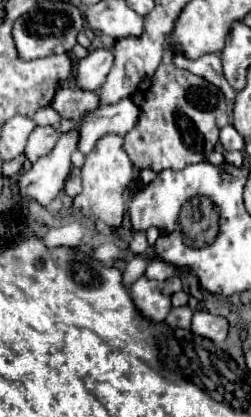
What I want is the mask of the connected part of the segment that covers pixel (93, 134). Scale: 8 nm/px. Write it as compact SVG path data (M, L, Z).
M122 98L116 104L100 106L98 110L86 114L80 124L76 120L60 120L60 132L68 132L78 126L78 150L82 154L88 154L104 134L128 134L128 130L136 126L138 114L140 108L132 102L132 98Z

